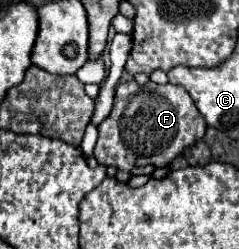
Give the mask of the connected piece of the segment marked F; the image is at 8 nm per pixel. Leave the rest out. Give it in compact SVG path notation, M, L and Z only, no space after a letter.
M134 80L120 82L114 96L114 108L110 116L98 126L98 142L94 156L104 166L116 166L118 170L128 170L128 172L148 164L156 168L164 168L176 156L180 156L180 150L184 150L184 146L192 146L192 142L198 142L206 134L206 126L208 124L204 116L198 112L196 104L192 102L190 94L184 88L174 84L156 84L152 80L148 80L144 86L140 86Z

